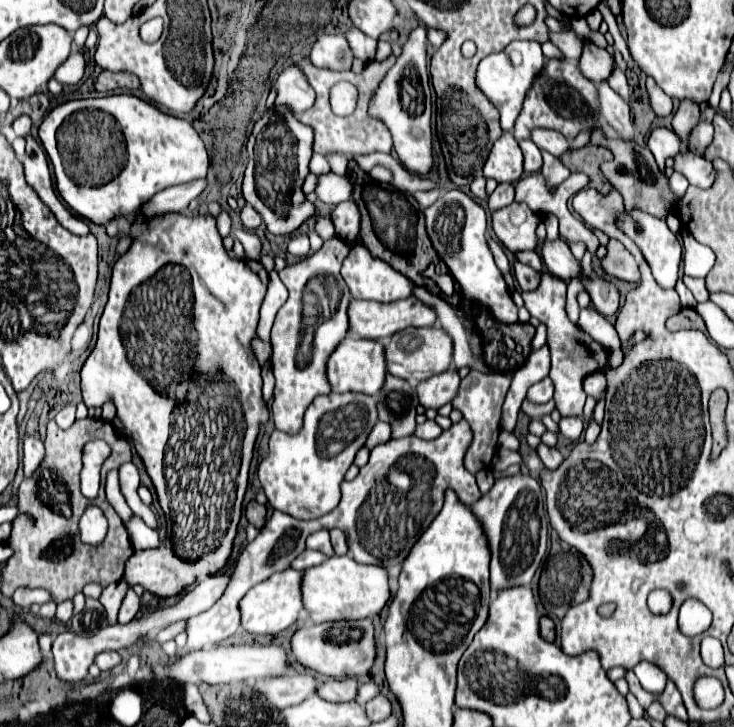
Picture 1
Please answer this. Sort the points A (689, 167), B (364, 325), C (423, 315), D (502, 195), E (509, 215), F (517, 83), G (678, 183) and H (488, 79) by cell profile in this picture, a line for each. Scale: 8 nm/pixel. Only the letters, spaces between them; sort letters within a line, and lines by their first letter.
A
B C
D
E
F H
G

